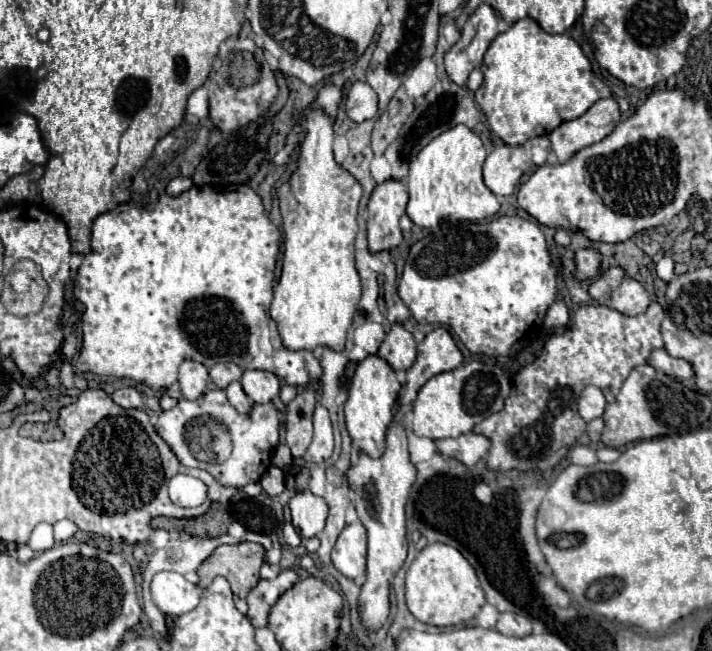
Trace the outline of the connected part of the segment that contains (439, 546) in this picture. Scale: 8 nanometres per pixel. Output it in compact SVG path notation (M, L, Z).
M430 543L416 555L406 571L406 603L418 621L436 627L452 627L474 619L486 599L474 569L462 553L444 543Z

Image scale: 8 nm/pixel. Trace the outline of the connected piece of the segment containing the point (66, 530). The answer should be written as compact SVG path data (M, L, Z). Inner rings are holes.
M58 521L54 525L54 541L56 543L64 543L64 541L72 539L76 531L78 531L78 527L72 521Z

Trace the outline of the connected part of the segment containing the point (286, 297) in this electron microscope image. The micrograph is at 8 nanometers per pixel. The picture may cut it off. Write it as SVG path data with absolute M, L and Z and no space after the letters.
M312 111L304 125L306 135L300 143L298 167L278 189L284 257L282 275L274 287L270 317L276 321L284 345L292 351L312 351L316 345L342 351L362 297L360 275L354 267L356 215L362 185L332 155L334 131L330 117L322 111Z

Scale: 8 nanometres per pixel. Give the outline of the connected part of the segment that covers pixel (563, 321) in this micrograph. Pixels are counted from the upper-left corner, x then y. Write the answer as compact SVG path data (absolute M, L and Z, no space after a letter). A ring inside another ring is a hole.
M554 301L552 307L548 309L546 317L544 317L544 327L546 329L554 329L554 327L564 327L569 322L568 307L564 301Z

